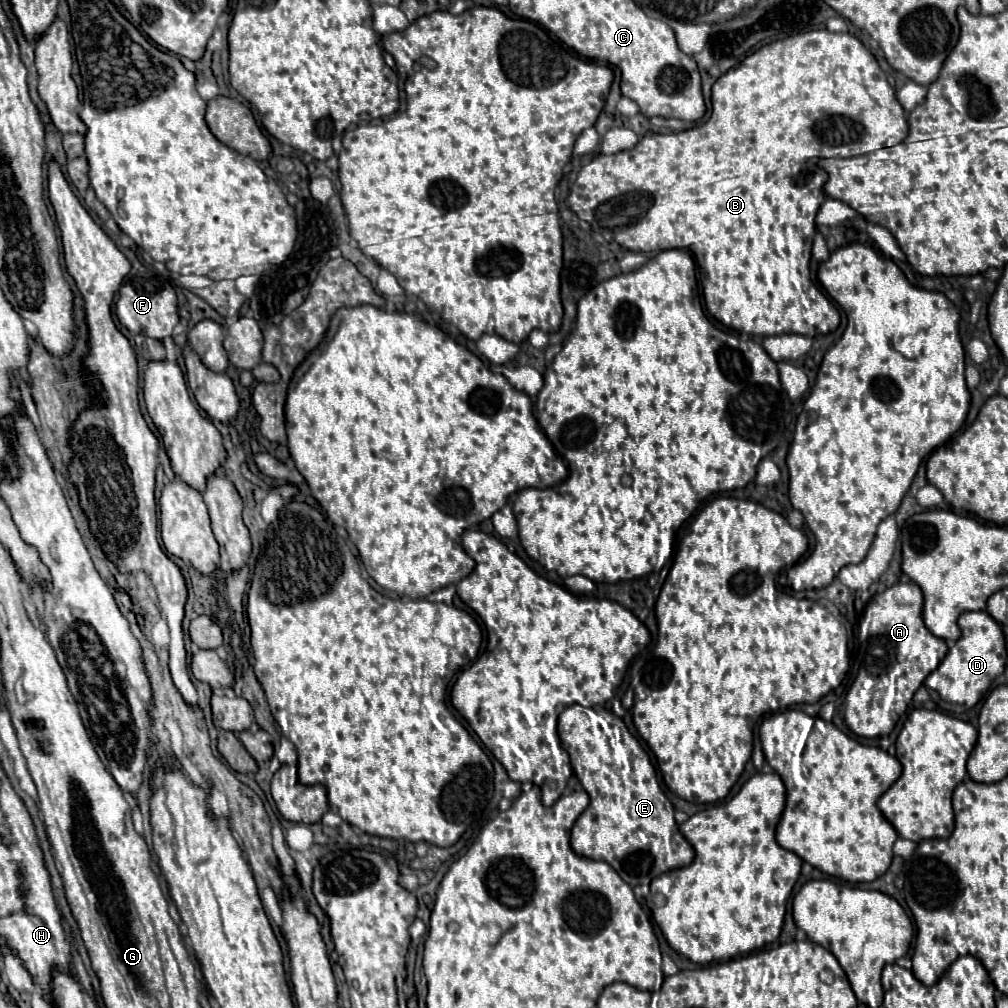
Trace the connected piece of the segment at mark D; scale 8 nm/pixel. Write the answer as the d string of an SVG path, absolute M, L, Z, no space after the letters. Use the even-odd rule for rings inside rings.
M986 611L962 613L958 619L958 627L962 631L960 639L954 643L954 647L942 659L938 669L934 669L926 677L924 687L934 689L942 701L974 707L982 697L988 695L992 681L998 675L1002 675L1002 671L1004 671L1004 665L1006 665L1004 633L1002 633L1000 625Z

